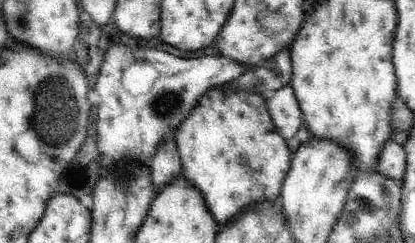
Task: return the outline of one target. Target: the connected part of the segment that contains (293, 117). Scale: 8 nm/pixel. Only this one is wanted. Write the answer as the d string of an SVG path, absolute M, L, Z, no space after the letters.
M286 85L284 89L276 91L268 101L268 109L270 109L270 115L272 115L276 129L286 139L292 139L294 133L298 131L298 127L302 125L302 119L300 119L302 111L298 107L298 99L294 95L292 85Z

